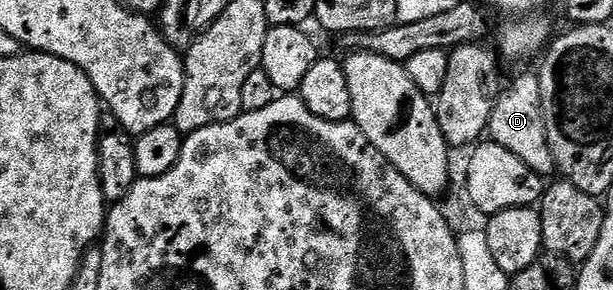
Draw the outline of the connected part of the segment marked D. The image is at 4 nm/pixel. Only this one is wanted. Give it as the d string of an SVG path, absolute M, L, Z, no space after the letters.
M537 73L518 74L514 79L509 79L508 85L503 89L498 102L492 108L492 116L488 120L486 129L489 141L500 144L500 148L512 152L532 172L549 176L555 173L552 148L548 144L548 128L542 111L542 97L540 96L540 80Z

